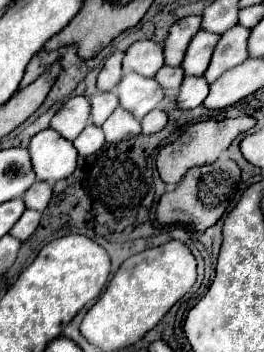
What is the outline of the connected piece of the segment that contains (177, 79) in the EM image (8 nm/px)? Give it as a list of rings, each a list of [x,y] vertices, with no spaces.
[[[162,67],[156,77],[154,77],[164,89],[178,89],[182,85],[182,79],[184,79],[184,71],[182,67]]]

